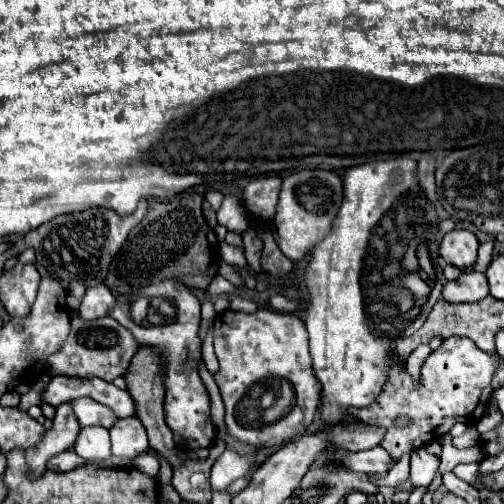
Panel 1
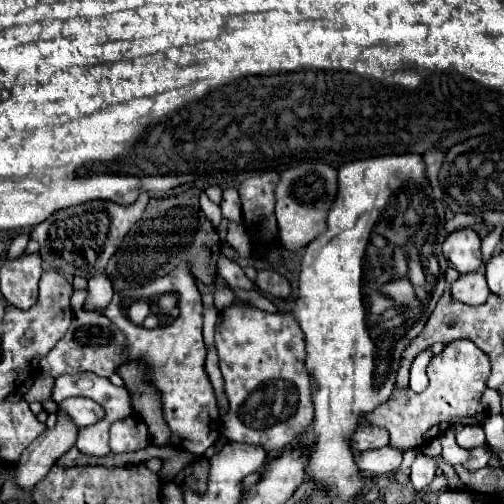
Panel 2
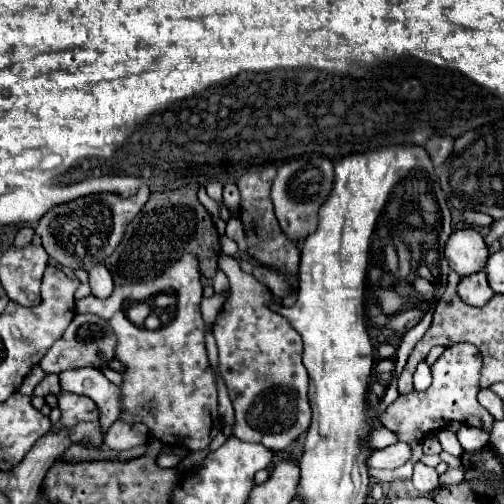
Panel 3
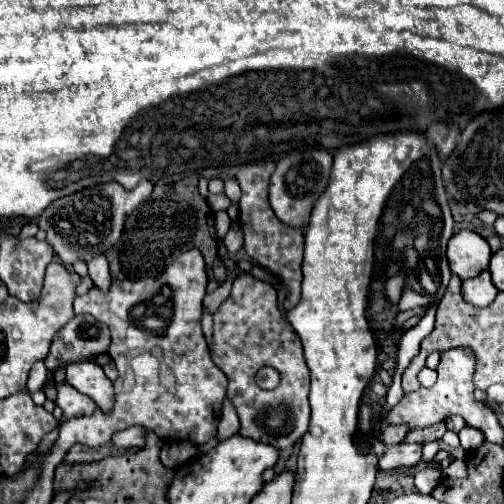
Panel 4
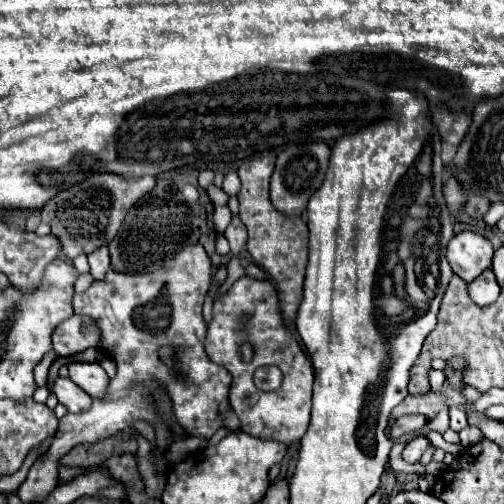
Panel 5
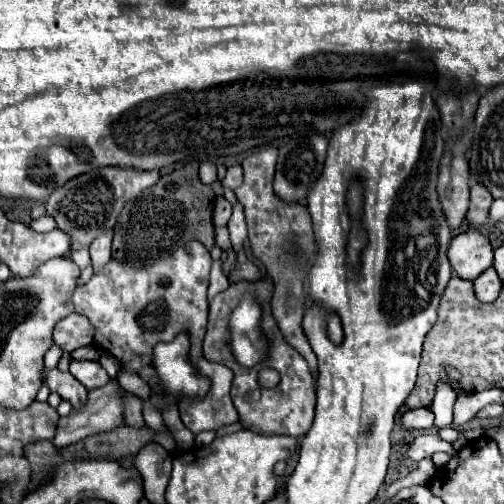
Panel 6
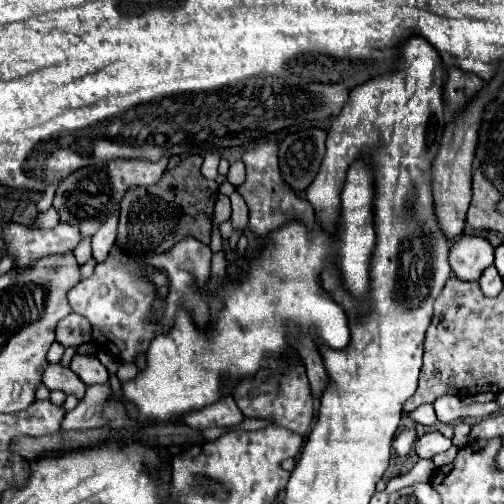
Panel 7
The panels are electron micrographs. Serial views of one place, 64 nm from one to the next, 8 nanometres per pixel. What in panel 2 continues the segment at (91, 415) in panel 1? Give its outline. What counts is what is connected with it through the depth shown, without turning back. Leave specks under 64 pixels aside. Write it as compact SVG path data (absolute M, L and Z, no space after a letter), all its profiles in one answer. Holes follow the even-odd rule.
M66 398L60 402L60 410L70 416L70 420L78 426L92 426L104 418L104 410L90 398Z

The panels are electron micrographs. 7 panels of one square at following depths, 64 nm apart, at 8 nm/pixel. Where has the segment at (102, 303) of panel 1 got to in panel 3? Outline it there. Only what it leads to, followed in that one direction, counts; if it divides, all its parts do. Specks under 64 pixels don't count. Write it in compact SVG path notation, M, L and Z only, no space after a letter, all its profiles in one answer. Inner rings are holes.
M104 264L92 266L92 270L90 270L90 286L92 286L94 296L106 298L108 294L112 294L114 282L112 282L112 276L110 276L110 272L108 272L108 268Z

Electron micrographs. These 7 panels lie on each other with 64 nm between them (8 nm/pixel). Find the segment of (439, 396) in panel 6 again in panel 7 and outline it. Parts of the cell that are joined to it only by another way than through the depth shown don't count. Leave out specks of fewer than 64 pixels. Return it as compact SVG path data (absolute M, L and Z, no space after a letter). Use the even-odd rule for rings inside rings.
M444 396L434 402L434 409L438 412L438 420L444 424L454 424L464 418L486 418L492 412L496 412L500 406L496 402L472 402L472 404L462 404L460 398L454 396Z

